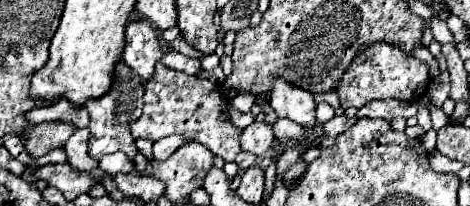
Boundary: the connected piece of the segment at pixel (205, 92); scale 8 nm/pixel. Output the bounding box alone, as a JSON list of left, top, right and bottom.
[132,62,256,170]

